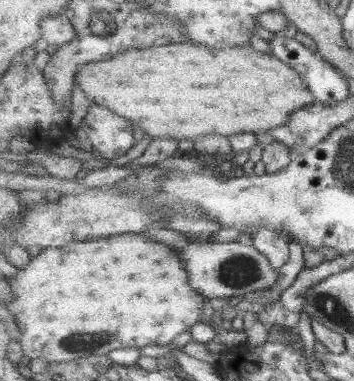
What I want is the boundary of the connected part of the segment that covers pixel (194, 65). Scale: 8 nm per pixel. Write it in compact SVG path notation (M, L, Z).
M191 41L171 43L167 45L155 45L153 47L146 47L145 49L126 49L111 59L103 59L101 61L91 61L83 63L77 69L75 75L76 87L83 90L85 97L89 99L90 103L102 105L111 109L112 112L118 113L128 120L131 120L134 125L138 127L140 133L147 133L149 136L155 138L175 138L194 140L199 136L206 136L207 134L221 134L225 137L231 137L236 133L262 133L269 132L271 129L277 129L282 125L287 125L290 117L294 111L303 109L313 102L317 102L315 94L307 87L306 81L301 78L301 75L291 69L284 61L281 61L273 54L255 51L252 46L237 46L234 48L213 48L211 46L196 44Z

